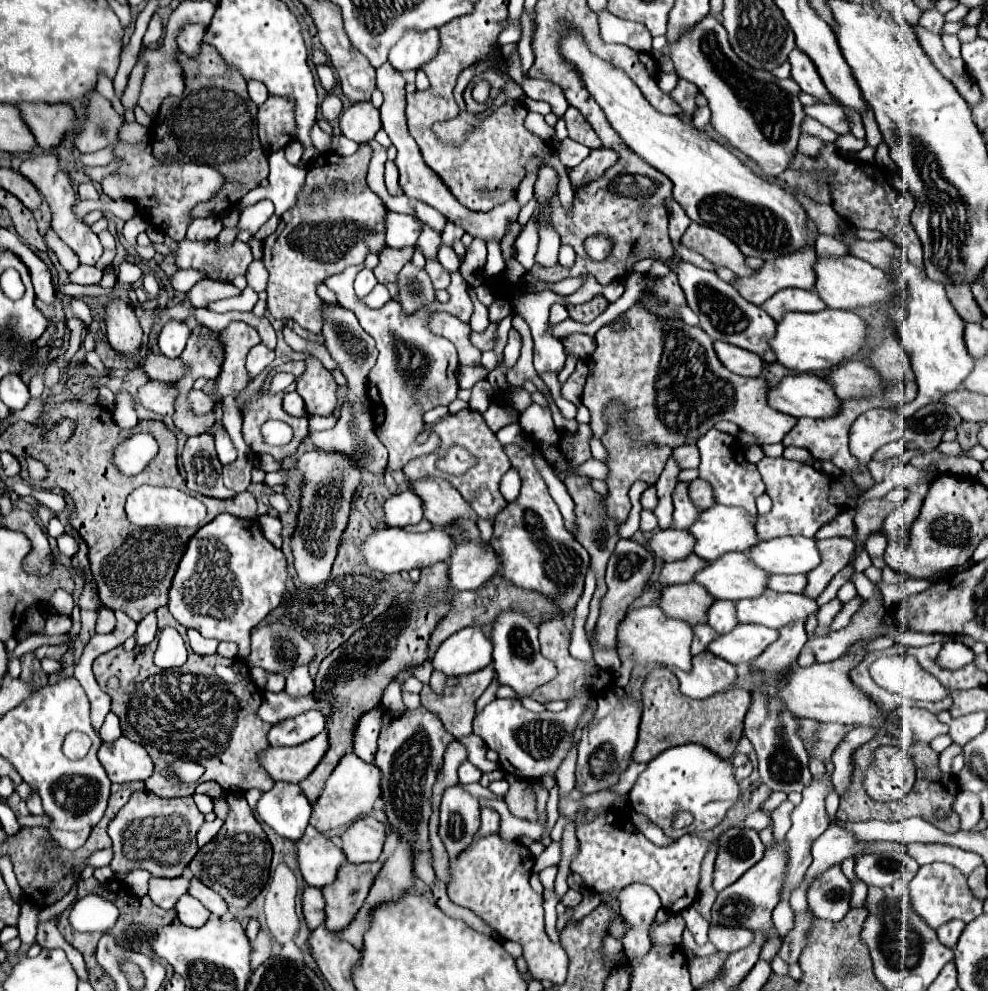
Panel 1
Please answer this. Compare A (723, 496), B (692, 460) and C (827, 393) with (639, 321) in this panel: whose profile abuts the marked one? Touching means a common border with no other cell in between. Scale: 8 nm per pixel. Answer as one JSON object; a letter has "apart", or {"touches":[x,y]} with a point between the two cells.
{"A":{"touches":[703,434]},"B":{"touches":[683,444]},"C":{"touches":[778,409]}}

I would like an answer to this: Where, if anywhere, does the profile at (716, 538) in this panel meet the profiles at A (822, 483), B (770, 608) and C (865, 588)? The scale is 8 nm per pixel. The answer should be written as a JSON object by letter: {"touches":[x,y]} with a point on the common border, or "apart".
{"A":{"touches":[756,531]},"B":"apart","C":"apart"}

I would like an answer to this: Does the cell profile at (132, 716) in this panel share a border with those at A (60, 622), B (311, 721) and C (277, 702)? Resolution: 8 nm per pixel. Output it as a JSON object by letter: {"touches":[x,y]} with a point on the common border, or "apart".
{"A":"apart","B":{"touches":[266,736]},"C":{"touches":[257,711]}}

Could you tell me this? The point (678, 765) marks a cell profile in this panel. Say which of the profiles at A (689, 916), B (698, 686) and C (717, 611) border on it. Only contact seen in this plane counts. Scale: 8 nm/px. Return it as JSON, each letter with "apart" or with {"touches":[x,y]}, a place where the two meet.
{"A":"apart","B":"apart","C":"apart"}

